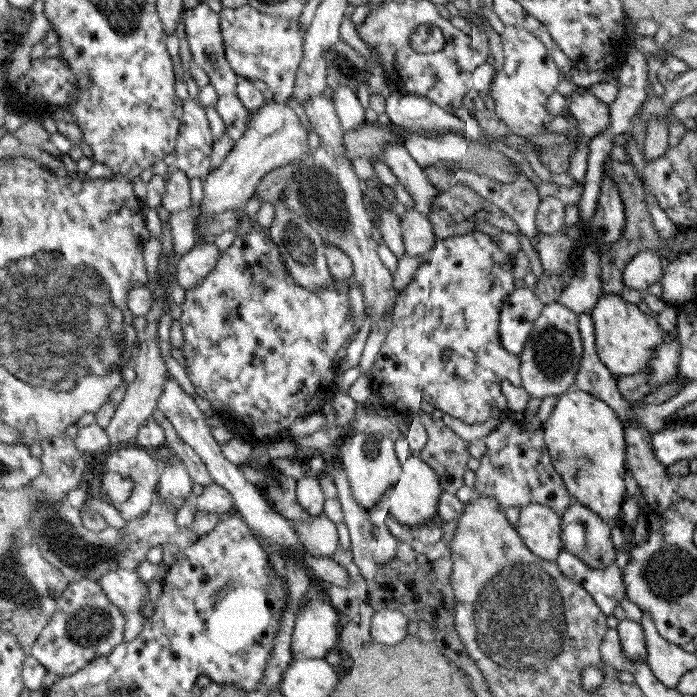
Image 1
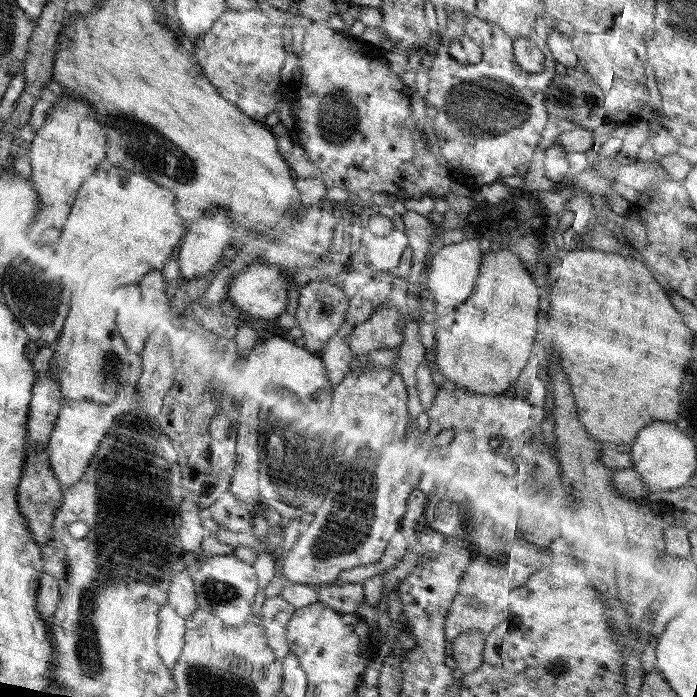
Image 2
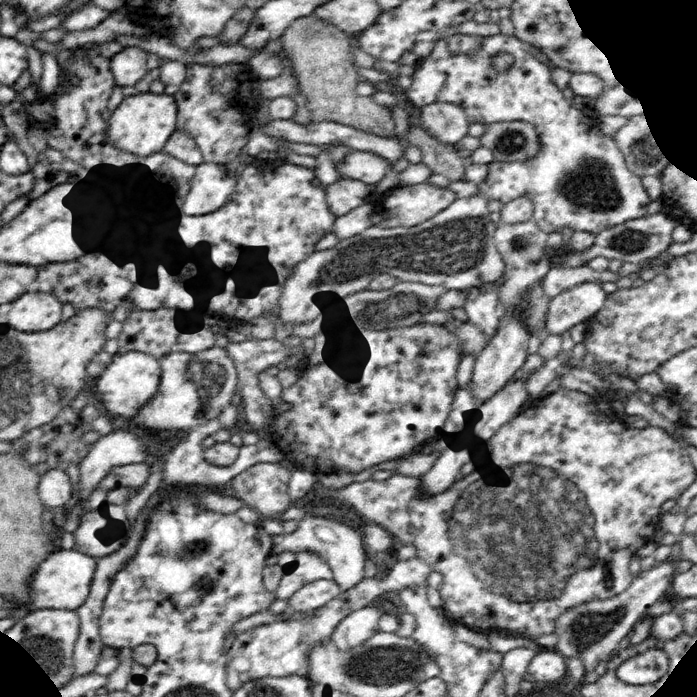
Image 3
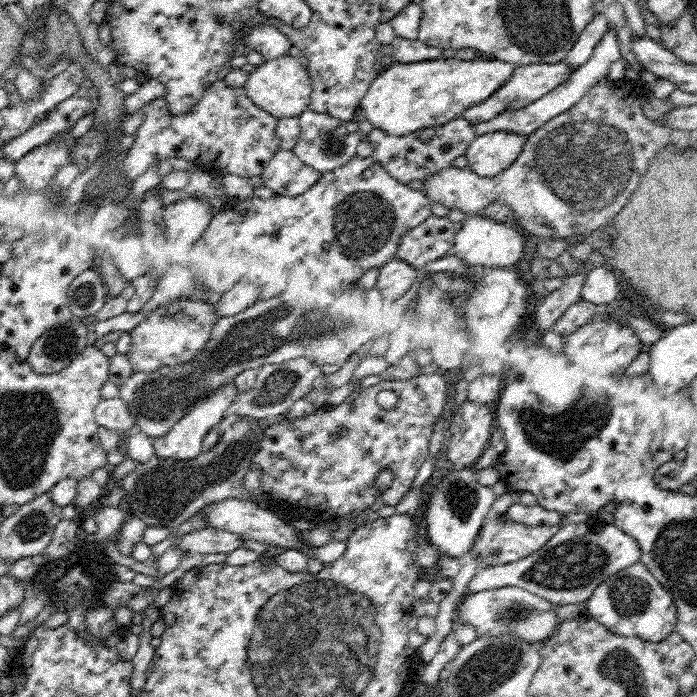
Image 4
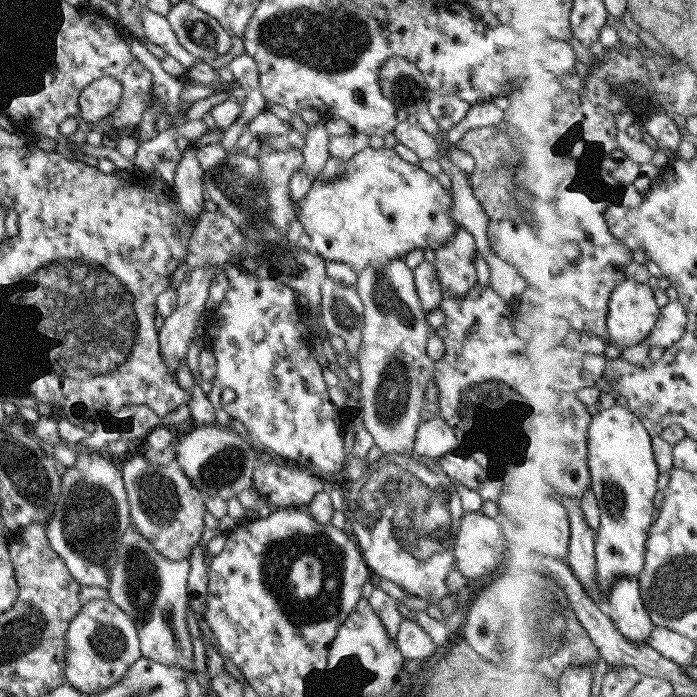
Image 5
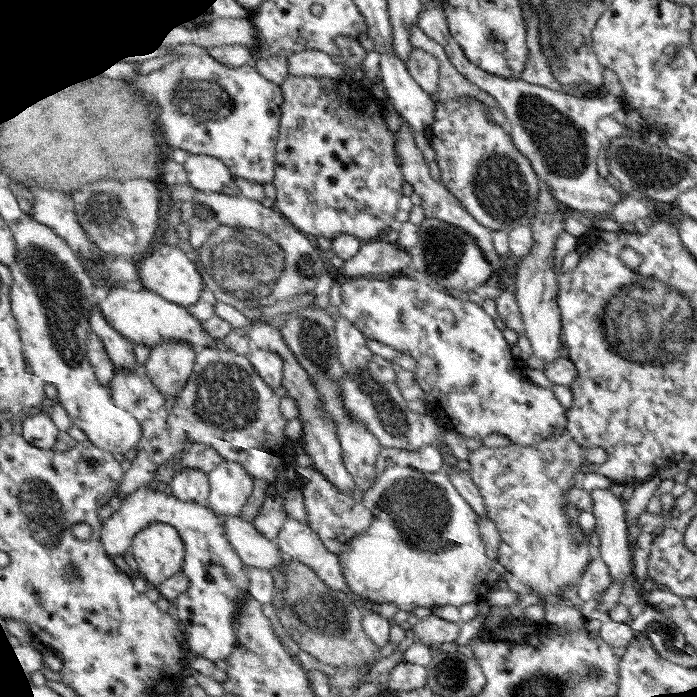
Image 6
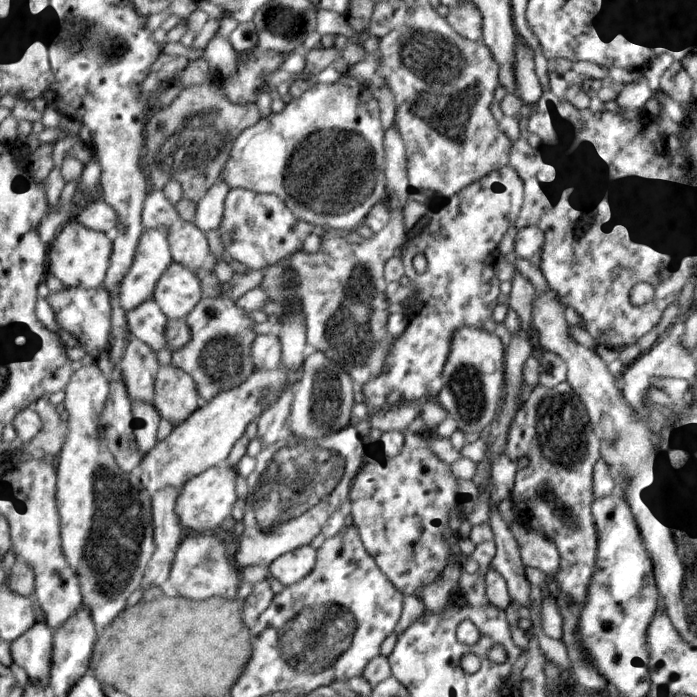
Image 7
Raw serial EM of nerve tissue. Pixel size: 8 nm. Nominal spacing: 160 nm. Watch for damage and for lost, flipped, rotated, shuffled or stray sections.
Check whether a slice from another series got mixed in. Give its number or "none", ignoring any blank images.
2

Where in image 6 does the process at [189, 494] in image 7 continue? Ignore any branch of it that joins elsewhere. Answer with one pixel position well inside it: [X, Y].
[168, 271]

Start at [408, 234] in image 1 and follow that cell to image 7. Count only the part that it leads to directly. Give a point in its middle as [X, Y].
[258, 230]

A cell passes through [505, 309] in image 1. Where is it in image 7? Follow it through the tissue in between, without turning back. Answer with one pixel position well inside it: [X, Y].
[176, 292]

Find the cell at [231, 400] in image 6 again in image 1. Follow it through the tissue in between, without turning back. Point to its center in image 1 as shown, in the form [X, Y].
[441, 344]

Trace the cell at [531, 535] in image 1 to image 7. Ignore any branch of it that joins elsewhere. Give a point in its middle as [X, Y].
[203, 441]

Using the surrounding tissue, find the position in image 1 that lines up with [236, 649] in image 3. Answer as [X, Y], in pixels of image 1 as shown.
[155, 616]

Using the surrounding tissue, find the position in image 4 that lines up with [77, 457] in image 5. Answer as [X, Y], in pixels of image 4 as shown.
[453, 631]

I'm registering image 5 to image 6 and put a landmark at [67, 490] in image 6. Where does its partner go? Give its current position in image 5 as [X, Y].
[695, 399]

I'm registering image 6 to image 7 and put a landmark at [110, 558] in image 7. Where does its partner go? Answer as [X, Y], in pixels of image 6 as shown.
[34, 264]

